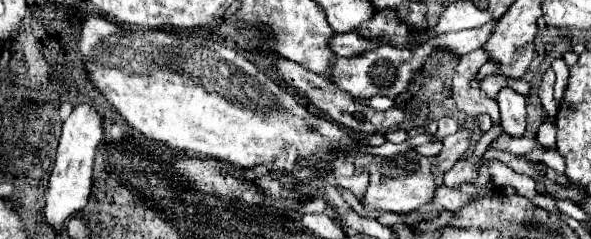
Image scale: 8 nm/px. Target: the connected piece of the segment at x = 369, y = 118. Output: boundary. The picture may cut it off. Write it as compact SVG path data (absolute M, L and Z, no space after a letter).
M277 59L275 61L275 69L279 73L279 77L299 89L301 93L305 93L305 97L309 99L311 105L315 105L327 119L333 119L333 123L337 125L343 125L347 129L353 129L353 131L359 131L359 133L365 133L365 135L371 135L371 133L387 133L389 129L401 125L405 121L405 111L403 109L387 109L387 111L375 111L371 107L365 107L365 105L359 105L359 103L353 103L353 97L347 95L345 91L337 89L329 79L313 73L313 71L307 71L303 69L301 65L293 63L293 61L287 61L287 59Z

